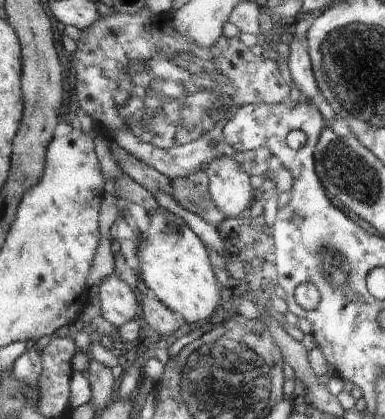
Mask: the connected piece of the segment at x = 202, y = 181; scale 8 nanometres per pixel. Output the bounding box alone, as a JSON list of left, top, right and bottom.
[171,171,226,226]

